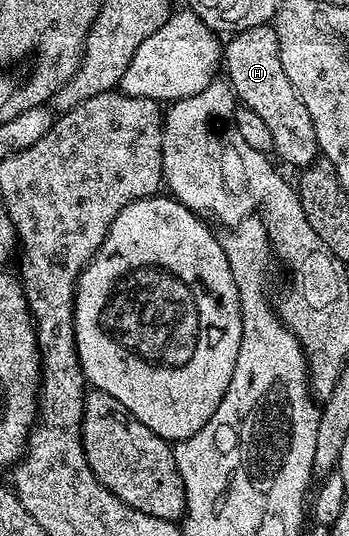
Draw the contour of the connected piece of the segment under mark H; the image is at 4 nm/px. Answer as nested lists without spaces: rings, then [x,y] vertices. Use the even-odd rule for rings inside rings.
[[[275,25],[246,28],[241,30],[239,34],[231,35],[222,50],[222,66],[223,69],[228,69],[226,78],[239,105],[245,106],[247,110],[258,112],[258,116],[266,123],[266,128],[270,128],[270,132],[274,135],[275,157],[280,157],[282,161],[296,166],[295,168],[312,165],[320,154],[318,136],[314,132],[314,120],[310,120],[310,112],[306,108],[306,104],[302,104],[294,84],[290,84],[290,76],[286,76],[286,68],[282,68],[280,45]]]

